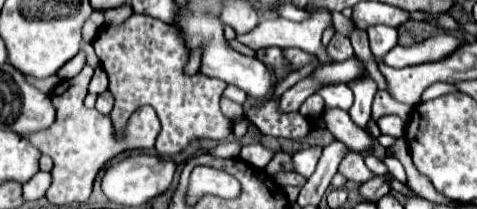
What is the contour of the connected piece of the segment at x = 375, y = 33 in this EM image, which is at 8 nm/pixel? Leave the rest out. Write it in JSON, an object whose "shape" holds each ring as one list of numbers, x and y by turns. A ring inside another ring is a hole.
{"shape":[[369,26,367,34,369,34,371,52,377,58,385,56,385,52,389,52,389,48,398,42,397,28,391,28,391,26]]}

